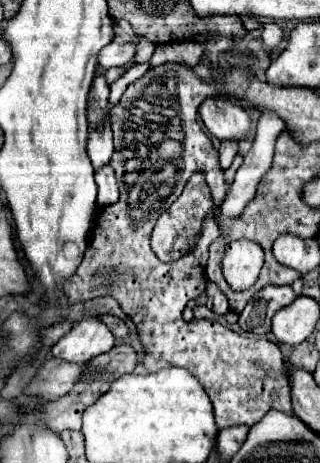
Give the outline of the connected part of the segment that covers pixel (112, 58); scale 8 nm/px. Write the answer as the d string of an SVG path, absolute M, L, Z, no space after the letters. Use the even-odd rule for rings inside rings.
M112 41L100 51L100 67L110 69L110 67L120 67L126 65L136 53L134 43L122 43L122 41Z

